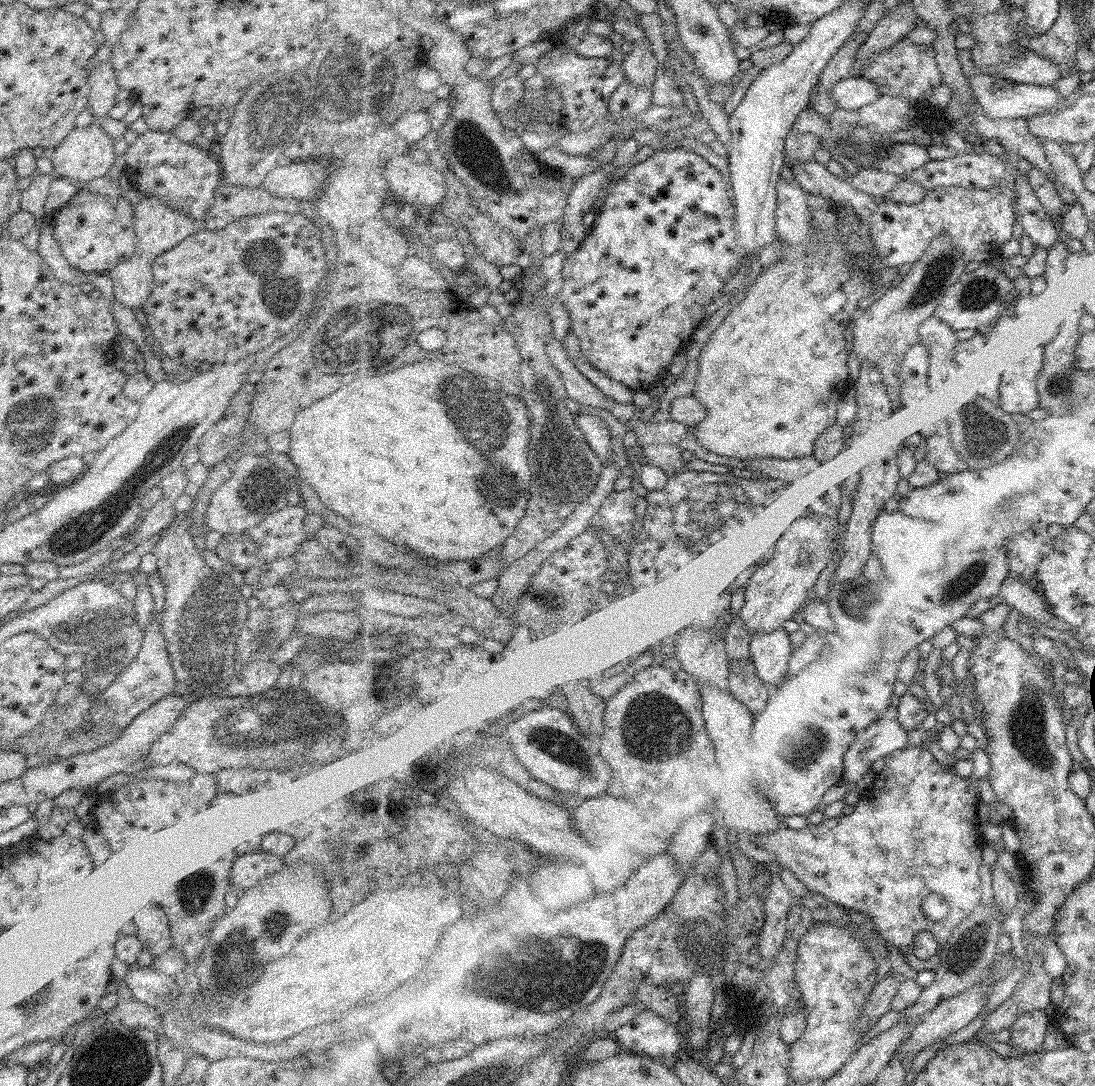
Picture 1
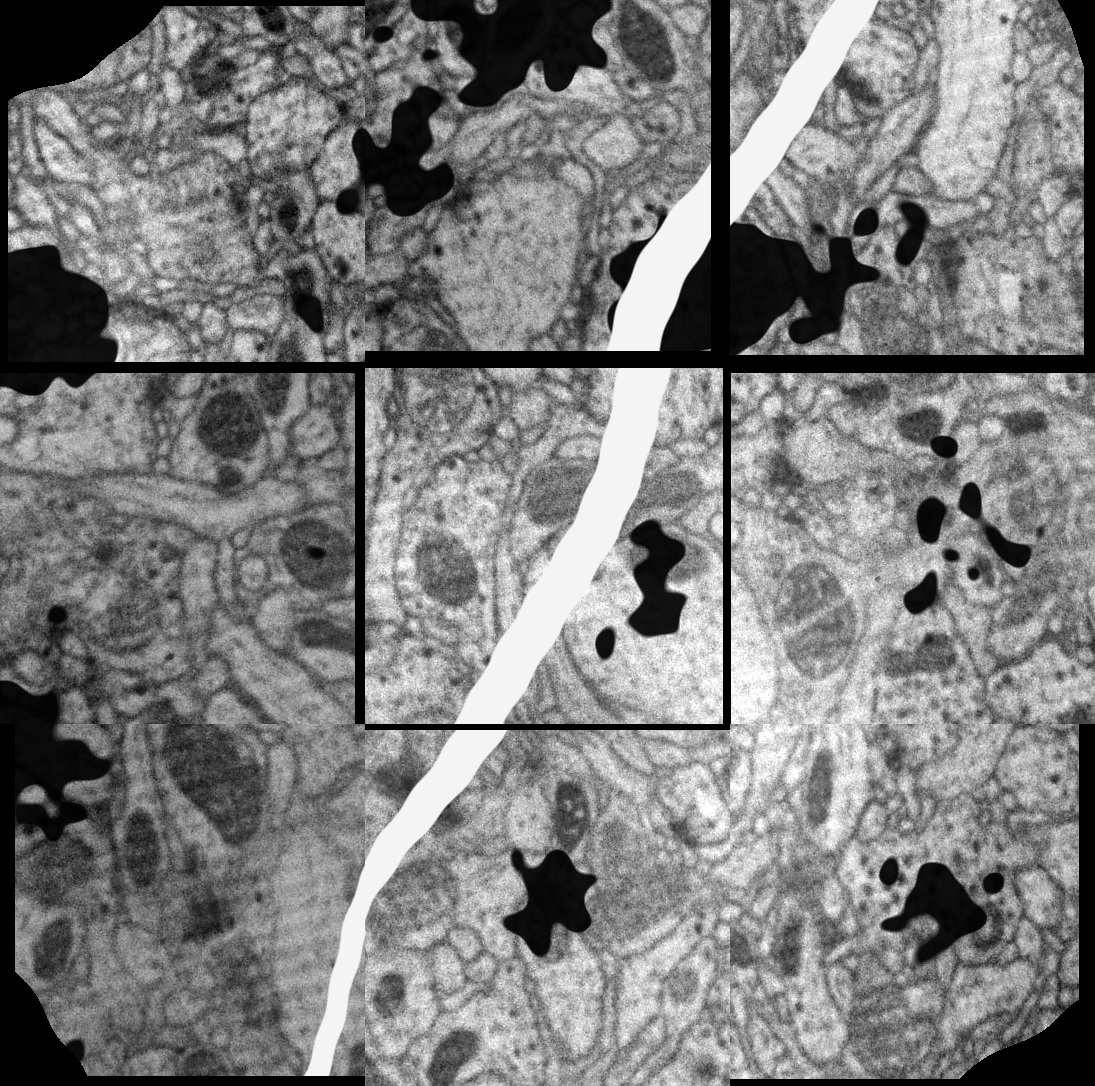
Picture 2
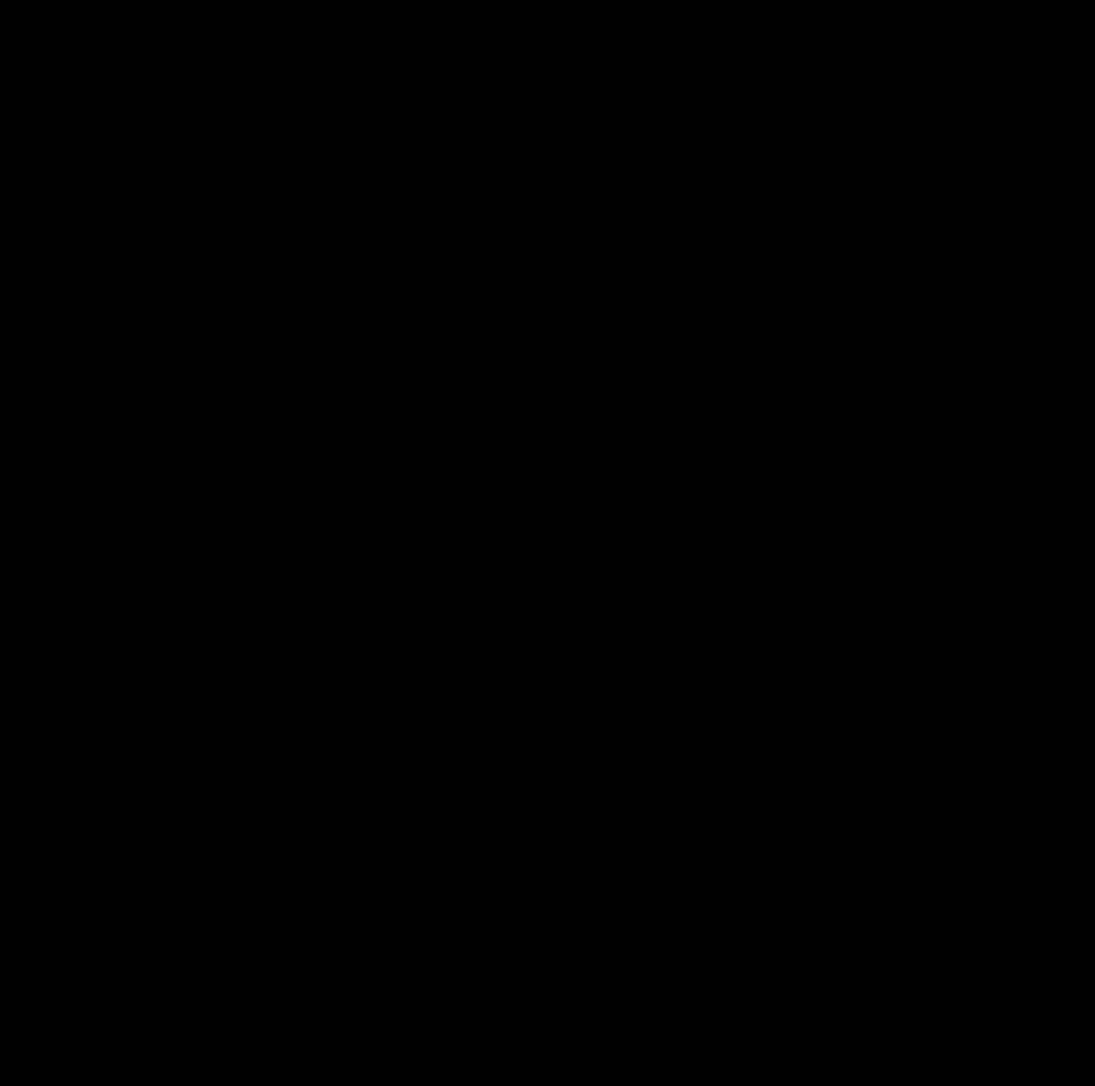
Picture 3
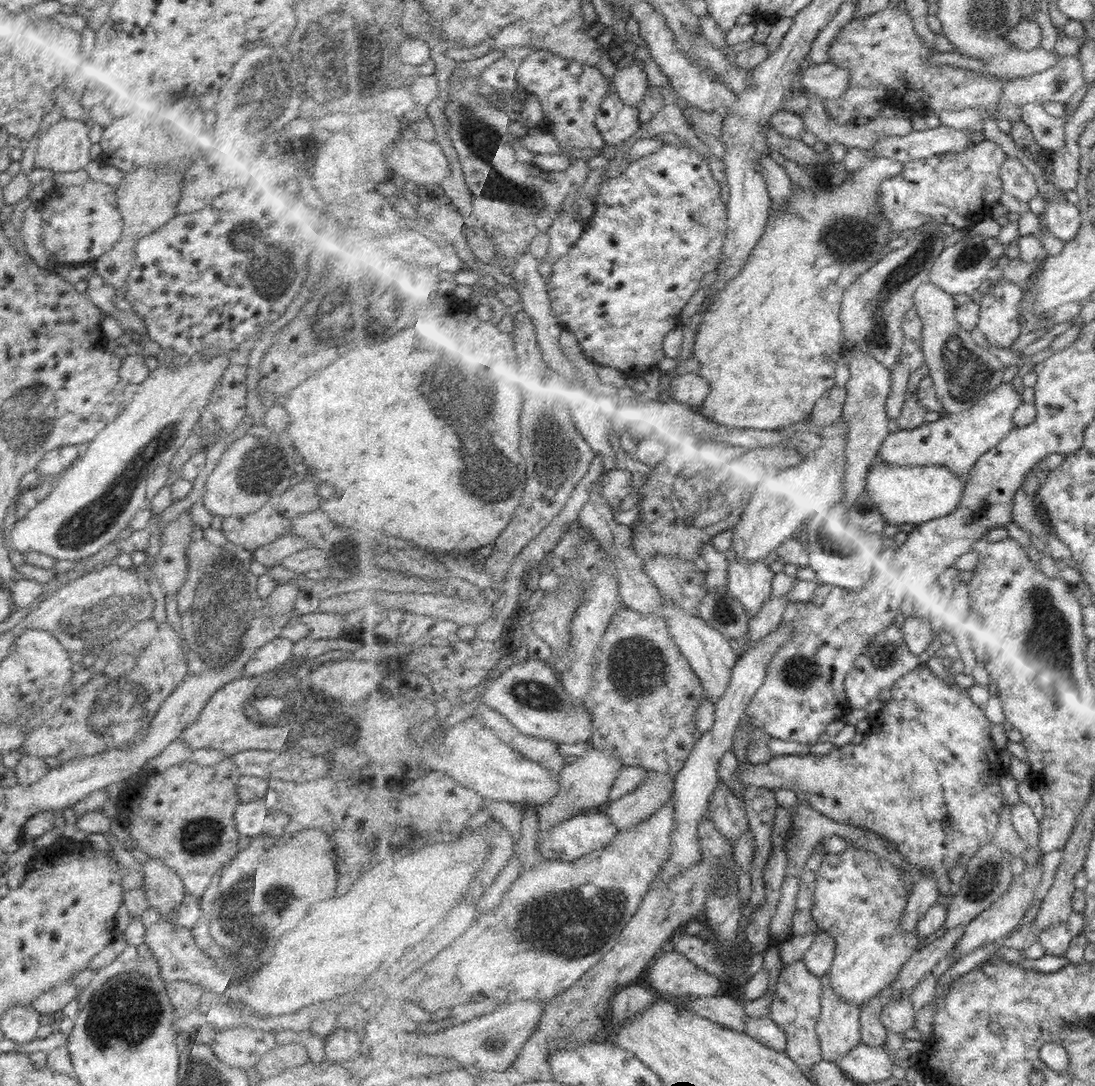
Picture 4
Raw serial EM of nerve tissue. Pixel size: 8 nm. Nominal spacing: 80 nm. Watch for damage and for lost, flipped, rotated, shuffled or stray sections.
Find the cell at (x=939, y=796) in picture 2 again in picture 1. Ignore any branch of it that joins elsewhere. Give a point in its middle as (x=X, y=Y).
(x=155, y=228)

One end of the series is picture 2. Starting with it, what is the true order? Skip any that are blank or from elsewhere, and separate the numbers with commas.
2, 1, 4

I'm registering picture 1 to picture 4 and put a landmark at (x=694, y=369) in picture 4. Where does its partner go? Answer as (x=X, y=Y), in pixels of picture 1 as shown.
(x=699, y=391)

